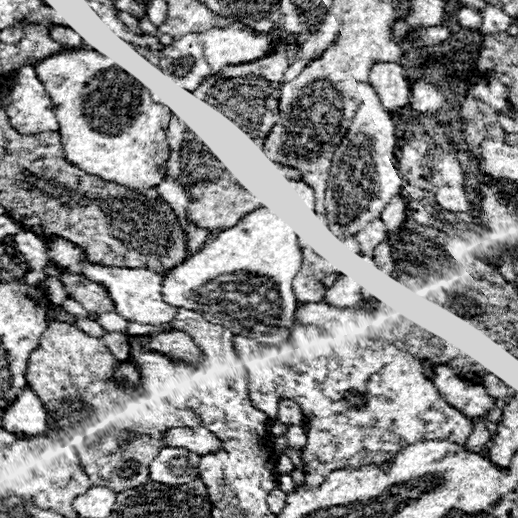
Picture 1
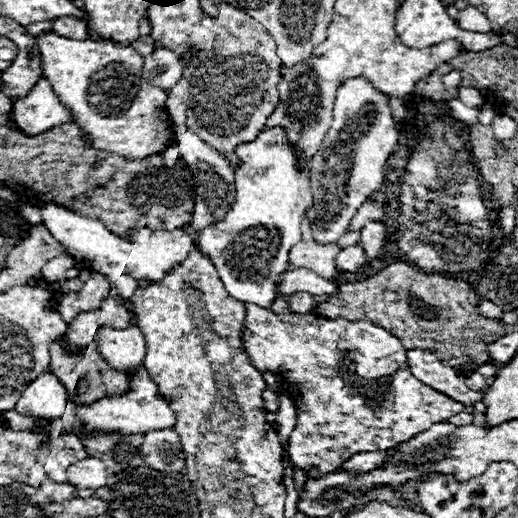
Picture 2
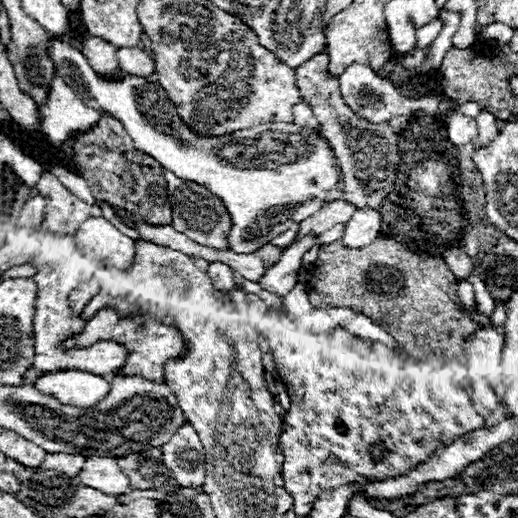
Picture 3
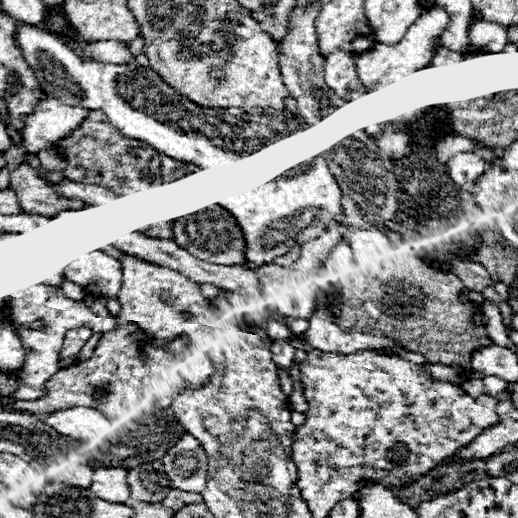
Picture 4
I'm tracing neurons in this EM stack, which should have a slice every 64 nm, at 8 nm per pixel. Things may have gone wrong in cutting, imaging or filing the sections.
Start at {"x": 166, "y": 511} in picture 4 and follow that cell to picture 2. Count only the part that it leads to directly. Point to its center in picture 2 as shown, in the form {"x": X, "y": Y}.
{"x": 77, "y": 509}

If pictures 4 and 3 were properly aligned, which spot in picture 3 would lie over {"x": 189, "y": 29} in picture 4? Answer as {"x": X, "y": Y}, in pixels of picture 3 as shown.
{"x": 198, "y": 48}

